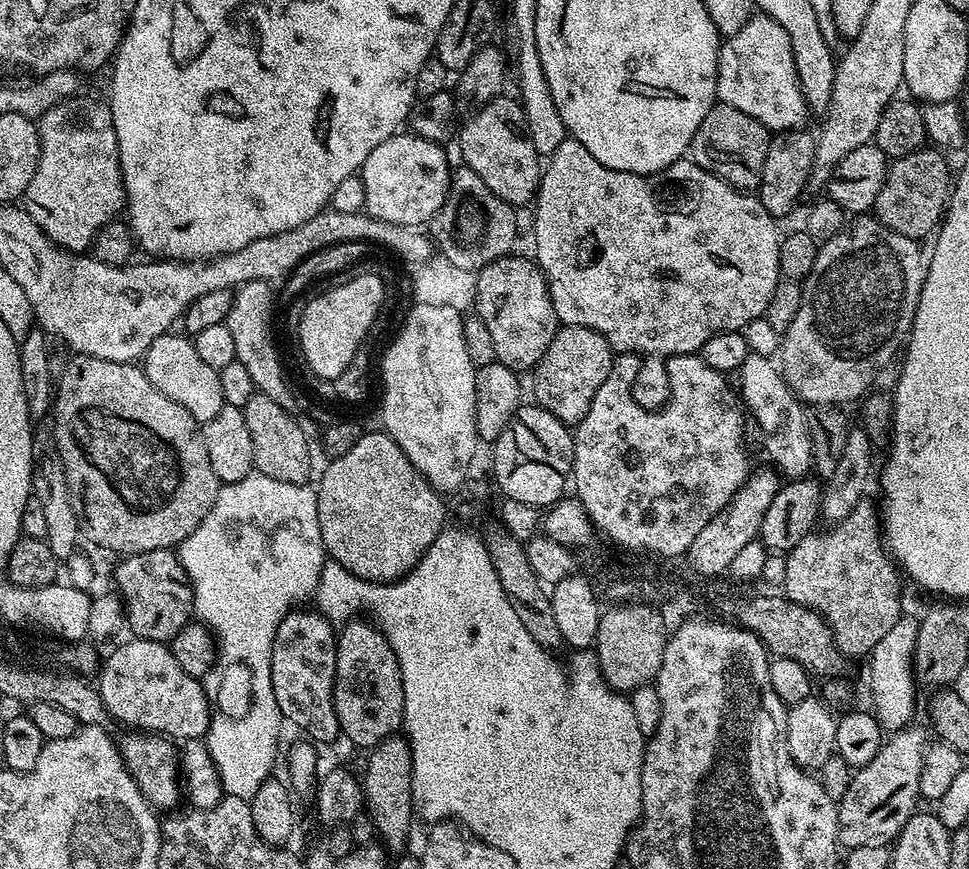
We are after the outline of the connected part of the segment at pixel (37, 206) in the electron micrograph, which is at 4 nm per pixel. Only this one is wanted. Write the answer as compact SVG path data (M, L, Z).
M71 98L46 110L38 120L40 157L37 169L22 197L22 207L38 222L38 226L59 248L84 254L92 247L92 239L110 221L125 211L124 179L120 169L118 138L114 134L114 118L107 103L100 100Z

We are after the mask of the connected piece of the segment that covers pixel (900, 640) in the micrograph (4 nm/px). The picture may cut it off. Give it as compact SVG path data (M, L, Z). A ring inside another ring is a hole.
M902 614L891 626L889 633L877 642L869 652L868 686L875 709L874 715L880 723L881 731L891 734L907 727L913 720L916 698L916 681L913 671L916 638L919 619L914 615Z

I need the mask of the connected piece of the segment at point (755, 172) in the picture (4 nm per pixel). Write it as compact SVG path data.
M719 102L712 105L711 110L702 118L702 126L694 130L694 138L690 142L687 155L702 170L713 172L730 186L741 190L759 189L762 178L762 162L766 162L766 150L770 133L750 114L742 114L742 110L734 110L734 106L726 106Z

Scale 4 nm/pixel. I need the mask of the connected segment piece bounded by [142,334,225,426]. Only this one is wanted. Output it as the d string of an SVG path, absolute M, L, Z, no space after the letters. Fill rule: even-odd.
M165 334L154 338L151 346L144 351L142 357L144 373L146 378L150 378L154 390L162 390L162 394L166 394L166 398L170 398L170 402L178 402L178 406L190 410L190 414L196 419L197 424L203 426L225 406L220 373L214 366L202 362L195 343L187 335L172 335Z

